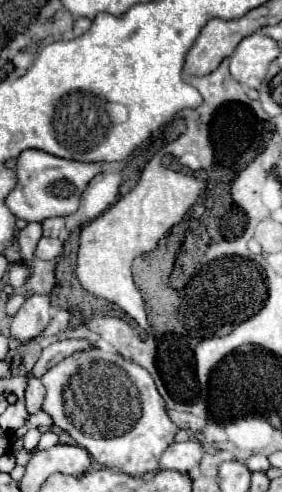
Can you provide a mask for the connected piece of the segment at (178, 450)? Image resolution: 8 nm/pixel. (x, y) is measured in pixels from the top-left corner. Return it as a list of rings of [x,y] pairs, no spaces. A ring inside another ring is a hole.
[[[189,440],[183,444],[171,444],[163,456],[161,456],[161,468],[177,470],[177,472],[189,472],[203,456],[203,448],[199,442]]]

